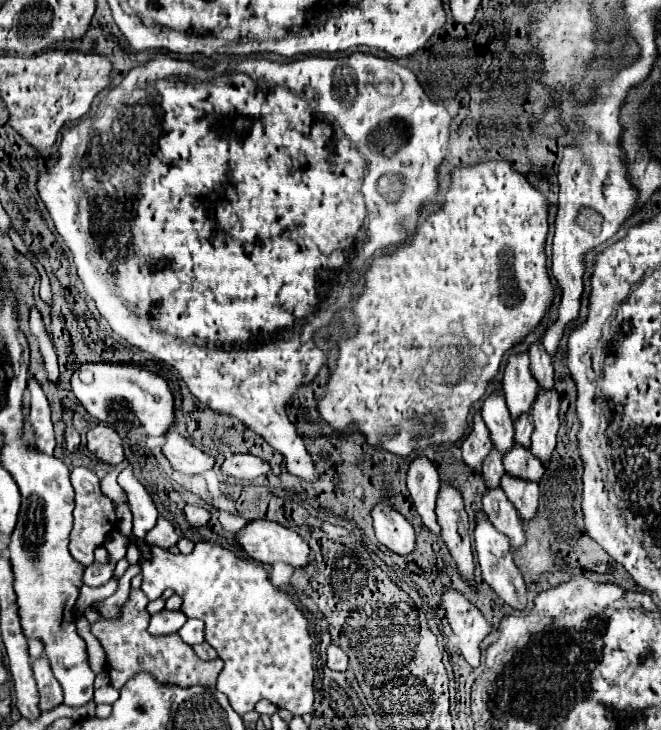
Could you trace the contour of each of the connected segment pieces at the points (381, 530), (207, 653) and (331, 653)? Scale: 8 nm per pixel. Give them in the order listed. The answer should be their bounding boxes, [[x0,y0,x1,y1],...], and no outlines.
[[372,502,414,554],[192,642,218,660],[328,644,348,670]]

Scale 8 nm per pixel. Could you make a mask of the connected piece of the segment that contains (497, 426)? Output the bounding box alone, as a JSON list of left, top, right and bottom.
[482,390,514,454]

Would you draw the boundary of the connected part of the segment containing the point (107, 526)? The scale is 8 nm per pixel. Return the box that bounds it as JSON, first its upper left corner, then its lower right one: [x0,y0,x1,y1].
[68,468,118,564]

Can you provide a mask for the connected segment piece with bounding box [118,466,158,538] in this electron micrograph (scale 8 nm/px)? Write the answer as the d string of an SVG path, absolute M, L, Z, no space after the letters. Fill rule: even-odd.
M130 466L118 474L118 484L128 494L128 506L130 506L130 512L134 516L134 520L132 520L134 534L138 538L144 538L156 526L156 518L158 518L156 506L154 506L152 498L148 496L146 488L134 478Z

